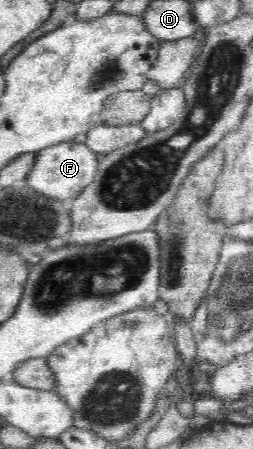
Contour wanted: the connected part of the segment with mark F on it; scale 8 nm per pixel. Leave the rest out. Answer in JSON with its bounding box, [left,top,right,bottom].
[24,140,99,201]

